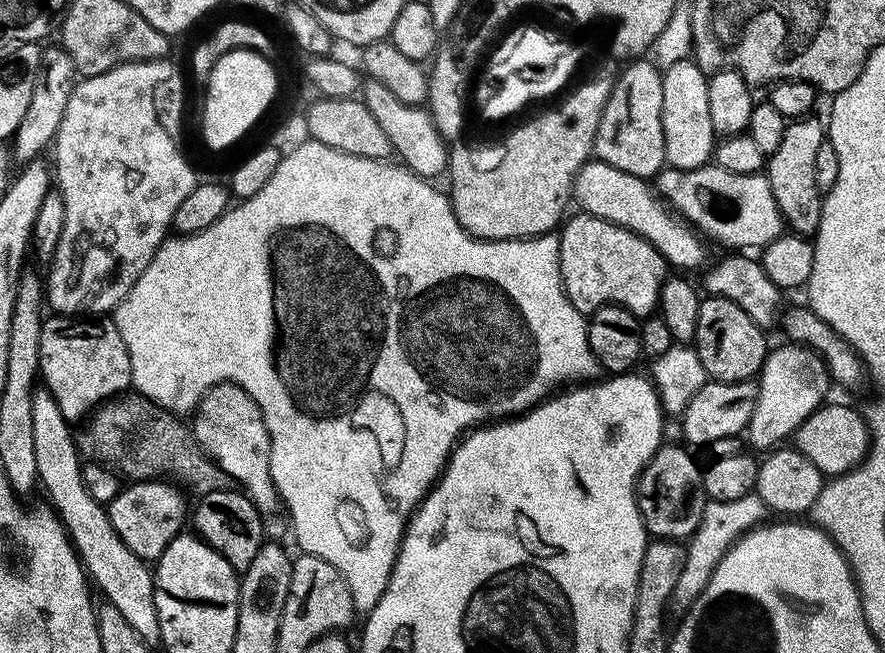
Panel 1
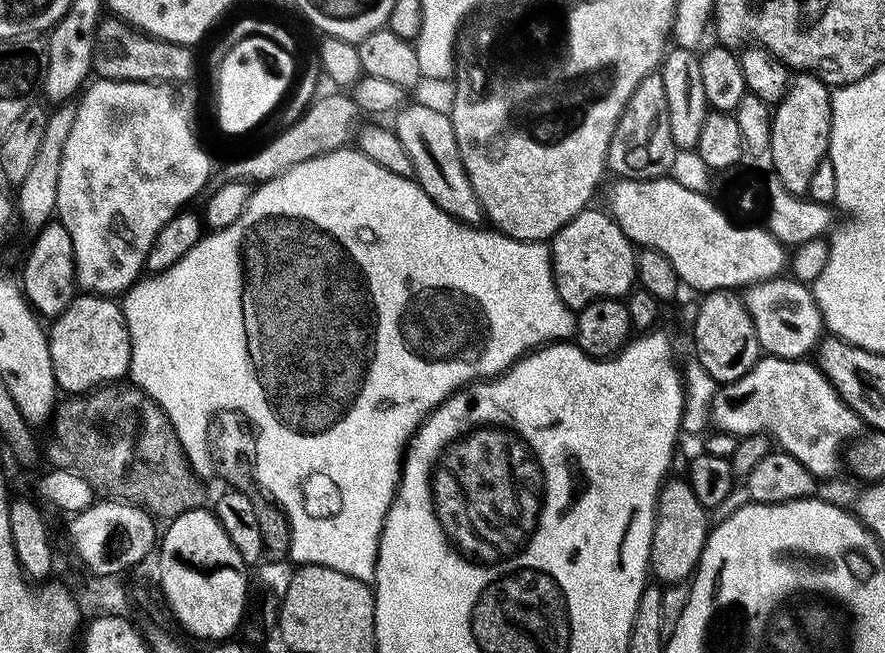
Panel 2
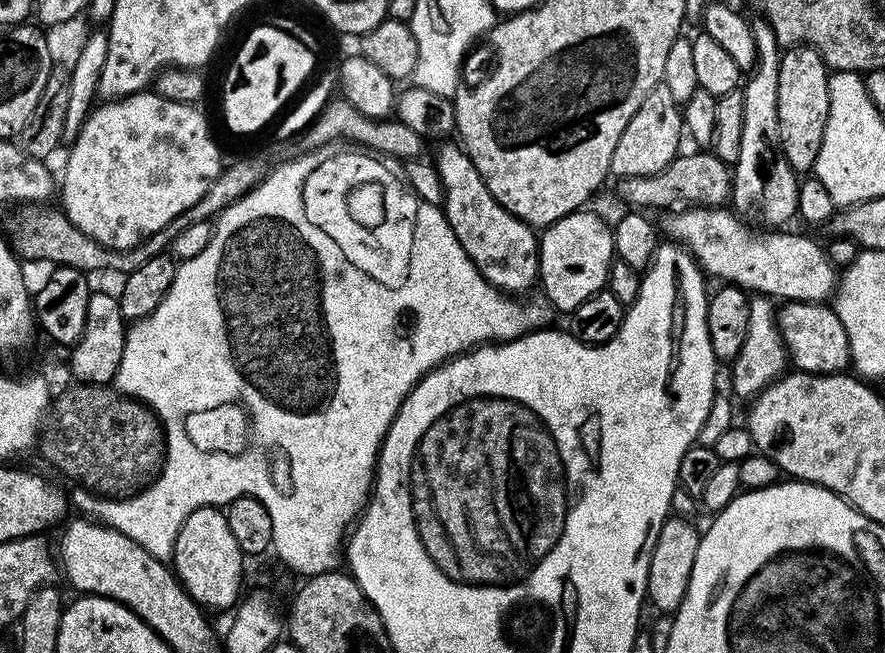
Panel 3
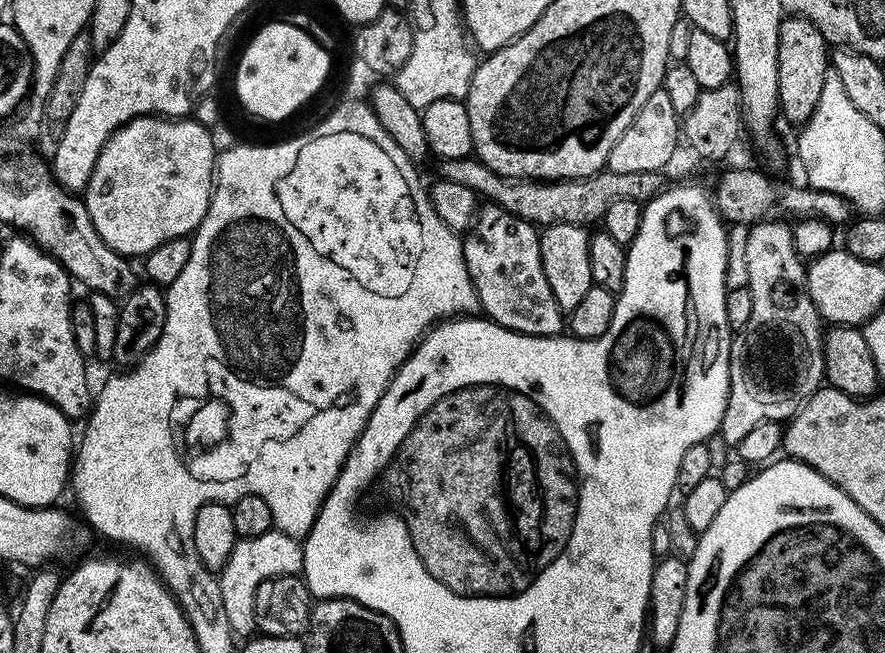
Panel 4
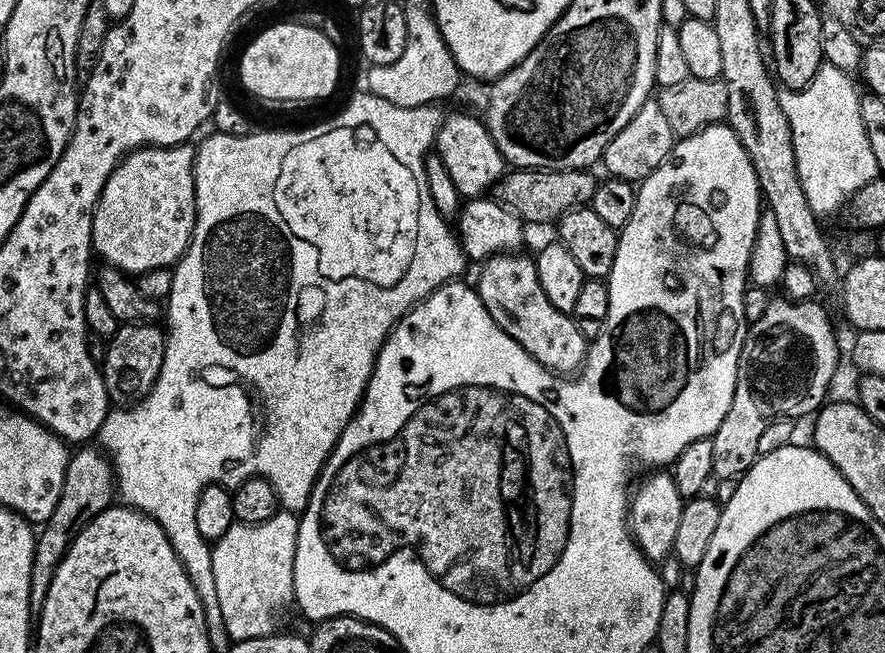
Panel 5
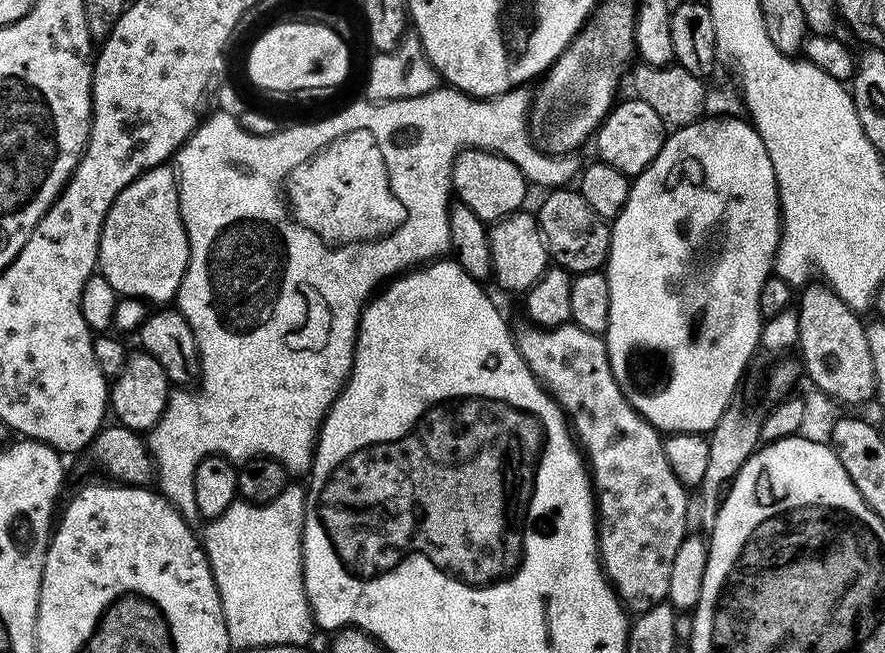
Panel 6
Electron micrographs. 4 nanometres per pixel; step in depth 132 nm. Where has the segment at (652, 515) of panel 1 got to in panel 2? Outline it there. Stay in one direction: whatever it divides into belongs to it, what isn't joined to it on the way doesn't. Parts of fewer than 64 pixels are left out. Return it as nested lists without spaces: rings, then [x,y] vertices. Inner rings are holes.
[[[665,479],[660,487],[660,496],[656,500],[656,521],[654,534],[650,542],[648,566],[653,577],[661,580],[659,583],[680,584],[691,581],[698,562],[702,558],[702,550],[708,541],[710,523],[708,524],[709,509],[698,502],[694,490],[690,490],[687,479]]]

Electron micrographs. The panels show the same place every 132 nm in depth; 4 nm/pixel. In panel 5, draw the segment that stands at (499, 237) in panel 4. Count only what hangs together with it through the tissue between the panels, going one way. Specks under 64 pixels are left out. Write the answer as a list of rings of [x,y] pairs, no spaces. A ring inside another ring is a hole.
[[[506,252],[503,256],[491,256],[483,261],[480,277],[474,280],[476,292],[482,298],[490,318],[498,322],[498,326],[526,354],[530,354],[542,366],[557,374],[572,374],[584,363],[584,355],[588,352],[589,337],[578,330],[576,321],[571,315],[554,306],[550,306],[550,298],[546,298],[546,290],[542,290],[542,282],[538,282],[536,261],[531,255],[520,256],[516,252]]]

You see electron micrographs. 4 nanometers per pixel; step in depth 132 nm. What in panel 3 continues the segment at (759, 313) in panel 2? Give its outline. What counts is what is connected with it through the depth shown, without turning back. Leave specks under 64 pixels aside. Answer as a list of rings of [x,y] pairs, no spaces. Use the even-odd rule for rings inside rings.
[[[805,300],[785,303],[779,309],[776,327],[788,347],[791,363],[799,371],[840,374],[849,367],[852,358],[850,338],[846,338],[846,326],[842,326],[842,318],[838,318],[835,307],[824,302],[811,304]]]

